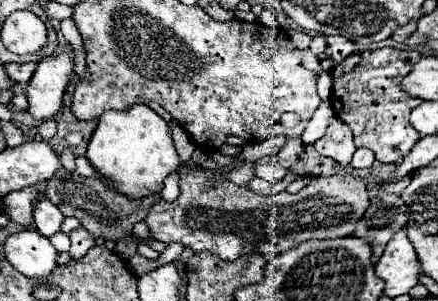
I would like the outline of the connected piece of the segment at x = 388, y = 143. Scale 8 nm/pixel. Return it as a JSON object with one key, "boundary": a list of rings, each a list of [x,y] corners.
{"boundary":[[[376,48],[354,52],[330,70],[332,94],[330,102],[336,116],[346,122],[354,132],[356,148],[368,148],[376,154],[378,162],[398,162],[420,140],[416,128],[408,122],[410,112],[420,104],[420,98],[408,98],[400,80],[422,58],[418,50]]]}

